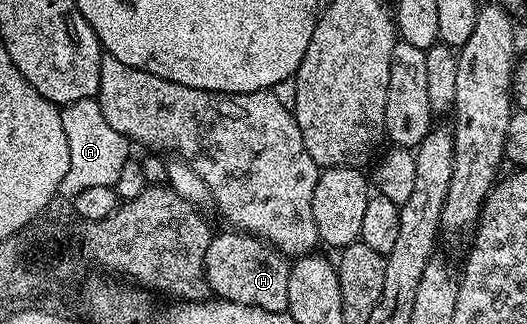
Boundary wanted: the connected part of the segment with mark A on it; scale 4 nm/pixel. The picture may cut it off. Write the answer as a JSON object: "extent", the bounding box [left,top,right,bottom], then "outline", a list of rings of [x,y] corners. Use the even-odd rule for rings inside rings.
{"extent":[58,97,131,196],"outline":[[[97,97],[76,100],[61,107],[64,136],[68,136],[68,172],[58,189],[59,195],[73,196],[84,192],[84,188],[113,186],[120,180],[120,168],[131,161],[131,143],[108,120],[100,108]]]}

